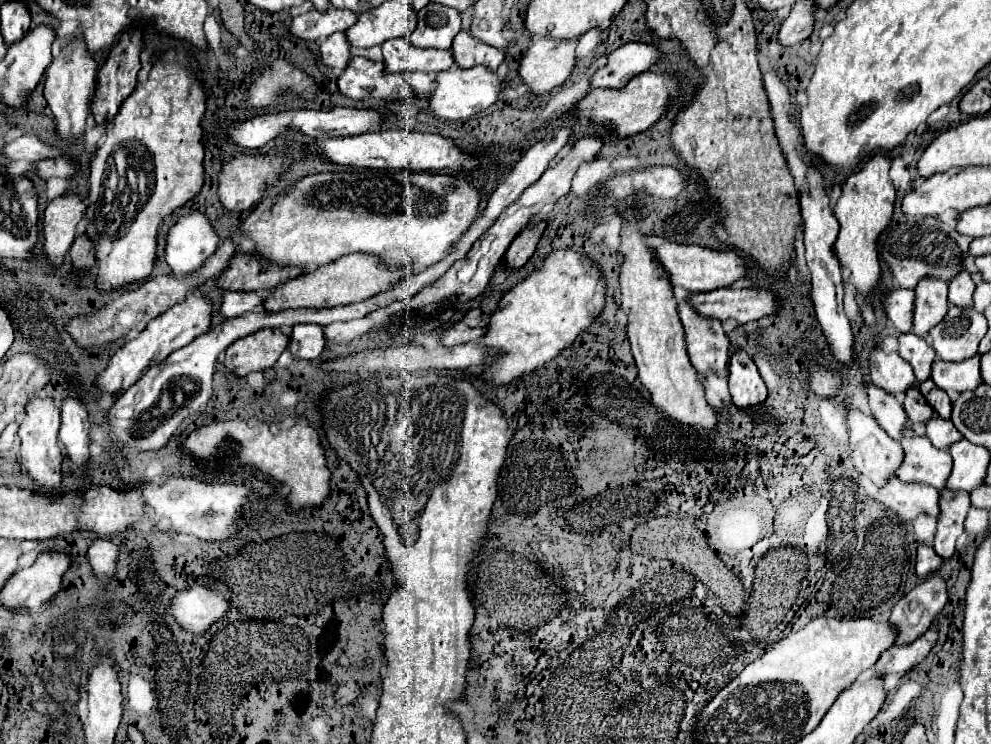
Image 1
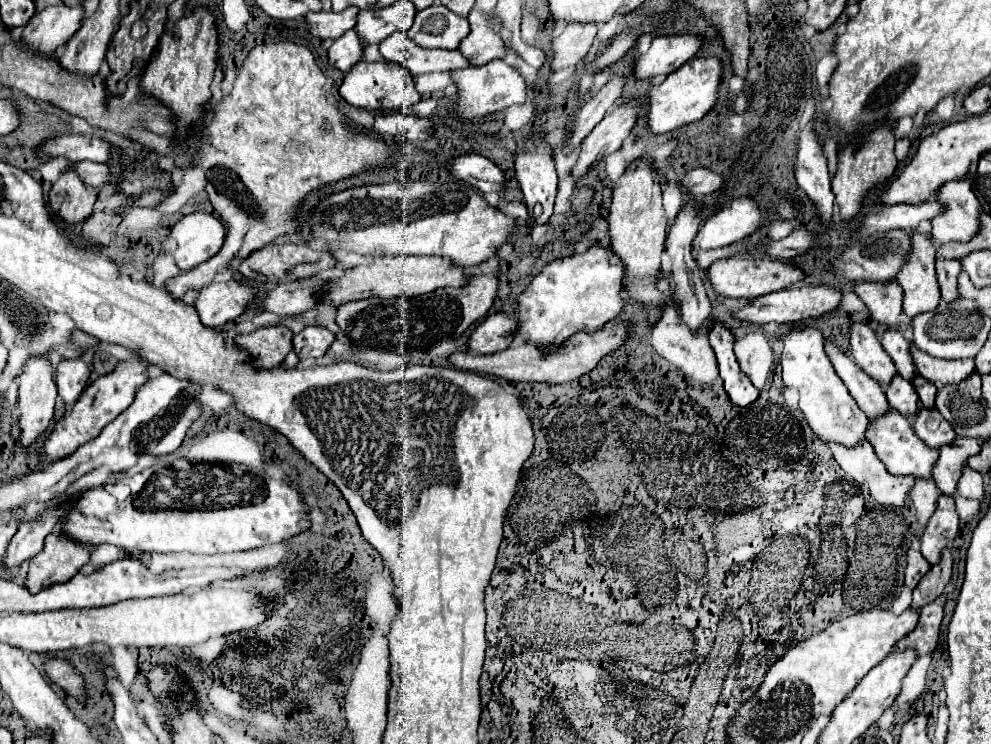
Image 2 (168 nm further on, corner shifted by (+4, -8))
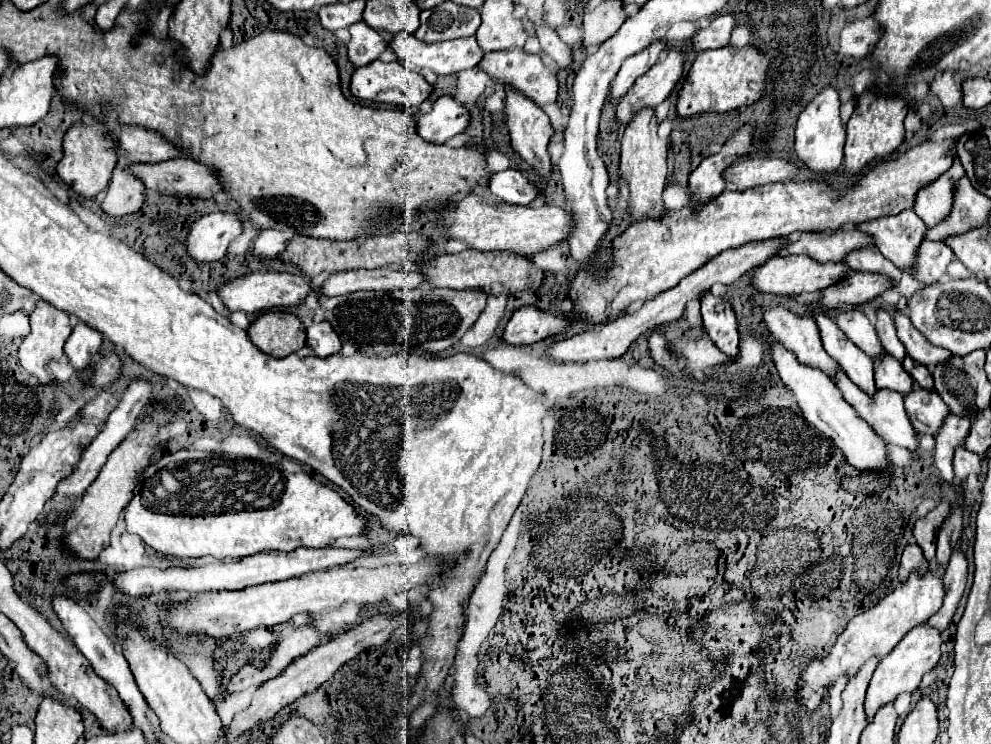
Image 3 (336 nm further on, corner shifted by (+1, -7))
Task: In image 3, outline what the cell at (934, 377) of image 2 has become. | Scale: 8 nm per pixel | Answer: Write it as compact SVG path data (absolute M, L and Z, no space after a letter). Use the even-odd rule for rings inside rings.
M902 311L894 313L894 325L898 331L900 341L906 347L906 353L920 365L926 365L930 371L936 367L936 363L946 361L950 357L950 353L942 347L932 345L920 331L916 331L912 327L912 321L908 315L904 315Z

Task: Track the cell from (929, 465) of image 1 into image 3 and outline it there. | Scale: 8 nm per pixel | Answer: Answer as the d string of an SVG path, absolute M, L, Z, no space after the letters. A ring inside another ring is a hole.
M842 369L836 371L834 375L834 381L836 381L836 387L842 391L844 399L856 409L856 413L870 423L870 427L886 441L886 443L896 443L900 447L906 447L910 451L916 451L916 433L914 433L914 427L912 423L908 421L908 415L906 415L906 409L904 409L904 399L900 393L896 391L884 391L884 389L876 389L876 395L868 395L866 391L860 391L860 387L856 387L848 375L844 375Z

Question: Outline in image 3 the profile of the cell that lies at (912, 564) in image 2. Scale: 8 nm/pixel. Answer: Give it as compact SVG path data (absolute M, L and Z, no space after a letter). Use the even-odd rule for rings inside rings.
M908 543L906 549L904 549L904 553L902 553L902 559L900 559L898 579L900 579L900 581L906 581L912 569L920 569L920 571L924 571L926 567L928 567L928 561L924 559L920 547L916 547L916 543Z

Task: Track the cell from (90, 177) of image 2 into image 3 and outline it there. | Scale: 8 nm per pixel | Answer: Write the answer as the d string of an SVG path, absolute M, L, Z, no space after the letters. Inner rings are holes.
M180 157L162 163L138 163L132 167L148 189L160 189L166 195L192 195L210 199L216 193L224 193L224 185L216 171L194 159Z

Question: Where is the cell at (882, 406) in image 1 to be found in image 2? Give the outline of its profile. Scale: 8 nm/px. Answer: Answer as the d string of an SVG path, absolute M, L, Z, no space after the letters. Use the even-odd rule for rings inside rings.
M825 342L825 352L831 358L839 378L847 386L849 394L855 398L855 402L867 414L867 418L877 420L885 416L885 412L889 412L885 390L873 378L869 378L849 356L845 356L843 350L835 344Z

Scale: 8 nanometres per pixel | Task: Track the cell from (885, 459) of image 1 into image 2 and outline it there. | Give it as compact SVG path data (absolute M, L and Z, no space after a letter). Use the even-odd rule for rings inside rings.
M815 328L793 330L783 340L785 348L781 354L783 366L783 382L785 386L793 388L799 394L799 408L805 414L811 430L823 442L837 442L845 444L845 448L853 448L859 442L867 442L865 432L869 430L871 420L859 410L857 402L847 392L845 384L837 376L829 356L825 356L823 336Z

